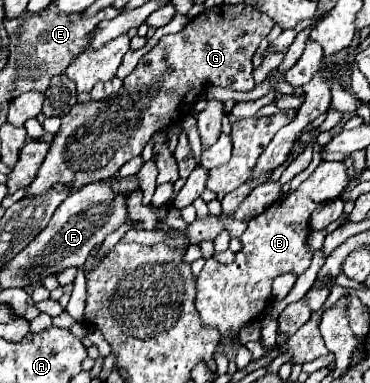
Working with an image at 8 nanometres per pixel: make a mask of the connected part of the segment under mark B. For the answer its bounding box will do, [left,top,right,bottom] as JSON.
[196,162,348,360]

